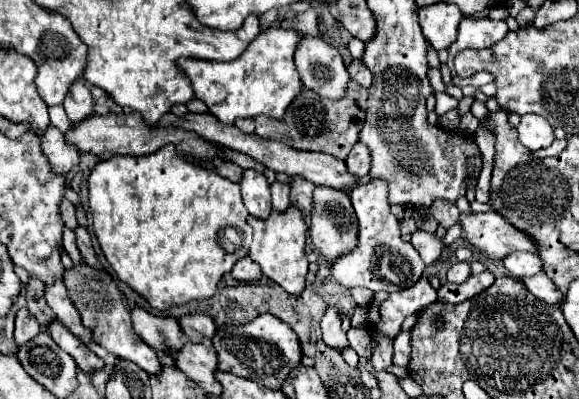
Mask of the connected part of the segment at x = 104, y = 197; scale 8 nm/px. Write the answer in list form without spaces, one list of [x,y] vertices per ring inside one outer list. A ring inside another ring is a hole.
[[[163,146],[161,150],[157,150],[149,156],[111,156],[109,160],[101,160],[89,172],[87,194],[89,194],[89,210],[93,214],[93,232],[99,240],[99,246],[101,246],[105,258],[109,260],[111,268],[115,270],[117,278],[127,282],[133,290],[137,290],[155,310],[169,310],[173,304],[185,304],[189,300],[211,298],[215,294],[215,288],[217,288],[219,280],[223,278],[223,274],[231,272],[233,264],[247,256],[247,250],[249,250],[249,244],[251,244],[251,226],[247,224],[249,212],[243,204],[239,186],[229,182],[227,178],[221,178],[215,170],[209,170],[209,168],[203,168],[199,164],[187,162],[183,156],[179,156],[173,150],[173,146]],[[225,228],[233,228],[233,242],[225,238]]]

